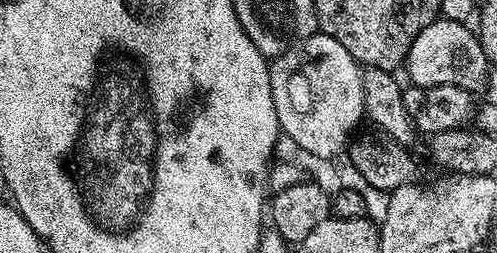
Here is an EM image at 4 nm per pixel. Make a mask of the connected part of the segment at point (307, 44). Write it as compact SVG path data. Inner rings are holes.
M323 32L315 33L301 37L300 44L291 45L271 59L271 103L276 108L283 135L292 138L299 148L329 160L345 151L354 128L364 118L363 71L336 38Z

